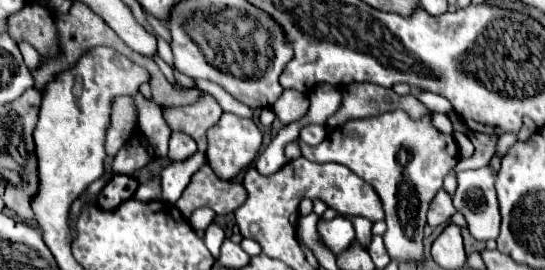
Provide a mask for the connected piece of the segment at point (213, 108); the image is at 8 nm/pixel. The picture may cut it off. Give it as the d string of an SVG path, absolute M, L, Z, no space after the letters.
M202 93L200 101L196 101L194 105L162 107L162 115L172 131L192 135L198 145L198 151L204 153L206 151L206 131L208 127L218 123L222 115L222 107L210 93Z

